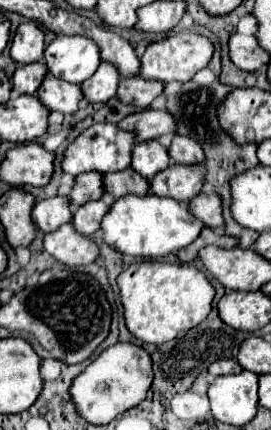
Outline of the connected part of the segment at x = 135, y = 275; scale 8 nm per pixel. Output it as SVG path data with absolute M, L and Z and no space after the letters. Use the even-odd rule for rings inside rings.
M143 260L125 268L117 278L121 302L125 308L125 324L129 332L151 344L173 340L179 332L201 324L213 304L215 288L201 270L187 264L169 264L159 260Z

